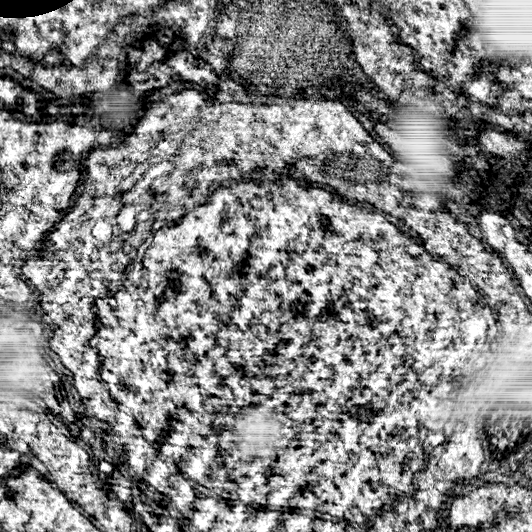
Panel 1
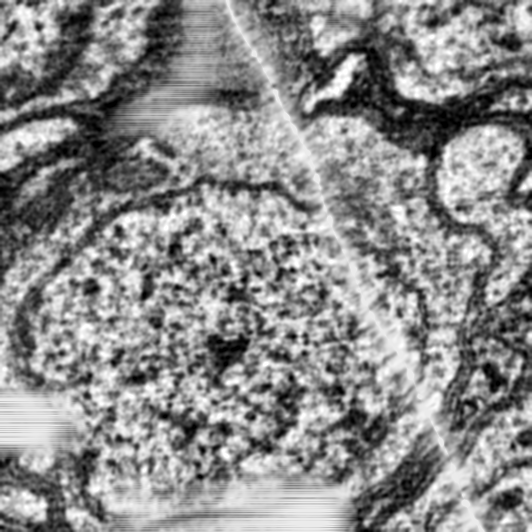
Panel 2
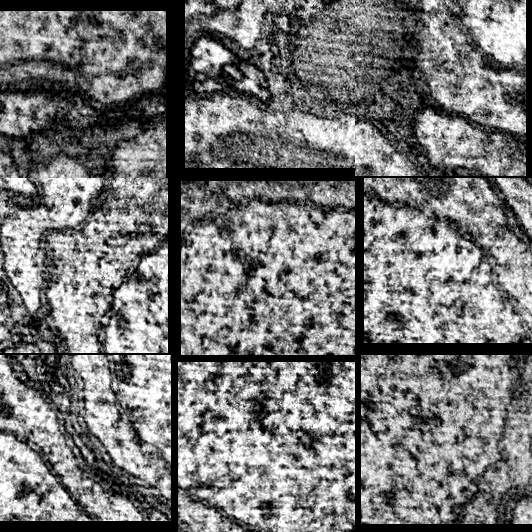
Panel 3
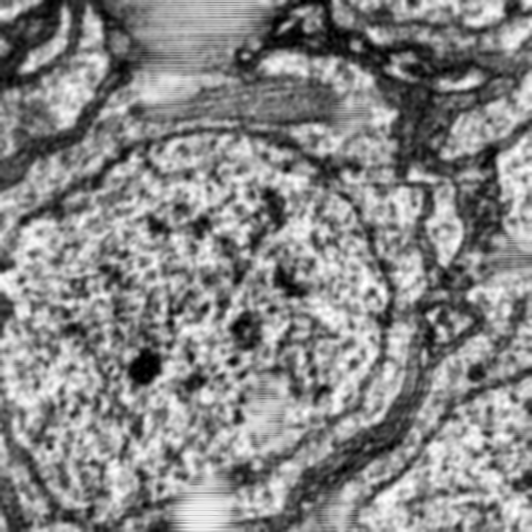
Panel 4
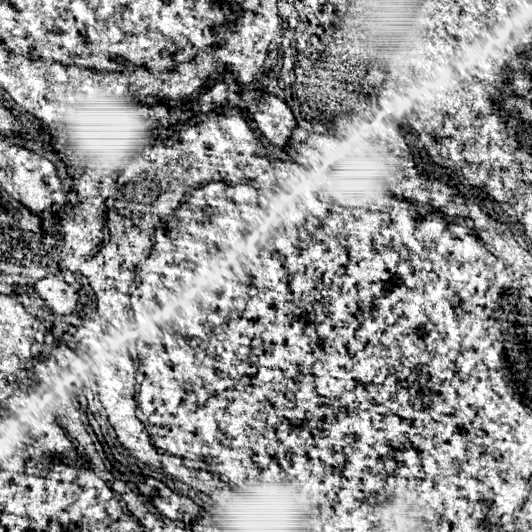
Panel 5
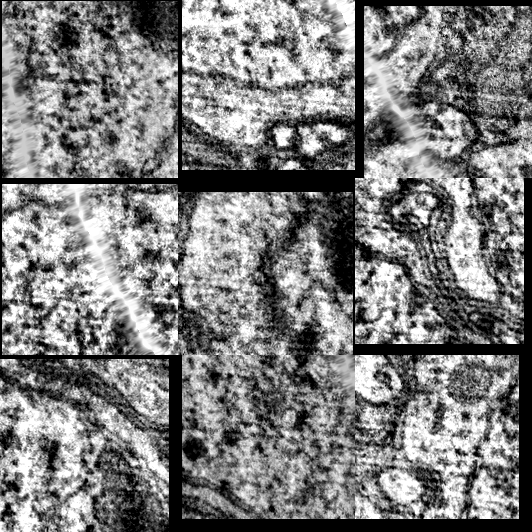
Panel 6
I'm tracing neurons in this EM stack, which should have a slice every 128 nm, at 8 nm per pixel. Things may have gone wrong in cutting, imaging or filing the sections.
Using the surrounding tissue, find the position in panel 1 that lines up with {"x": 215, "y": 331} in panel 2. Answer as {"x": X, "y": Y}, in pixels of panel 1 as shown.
{"x": 309, "y": 337}

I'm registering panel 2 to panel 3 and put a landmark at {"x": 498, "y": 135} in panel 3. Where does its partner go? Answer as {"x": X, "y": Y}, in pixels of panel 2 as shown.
{"x": 34, "y": 119}

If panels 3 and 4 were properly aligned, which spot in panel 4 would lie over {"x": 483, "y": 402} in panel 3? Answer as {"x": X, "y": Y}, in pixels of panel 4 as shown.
{"x": 29, "y": 358}

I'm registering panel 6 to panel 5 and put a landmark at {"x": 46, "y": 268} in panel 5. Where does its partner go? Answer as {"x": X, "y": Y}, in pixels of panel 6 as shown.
{"x": 385, "y": 455}

